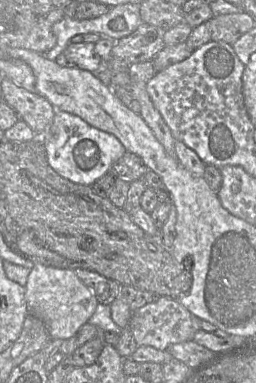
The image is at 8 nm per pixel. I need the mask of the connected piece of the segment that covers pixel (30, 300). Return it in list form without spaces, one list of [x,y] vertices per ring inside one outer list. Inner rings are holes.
[[[36,263],[25,285],[28,314],[40,319],[51,339],[67,340],[88,323],[99,304],[94,293],[78,278],[75,269],[54,268]]]

